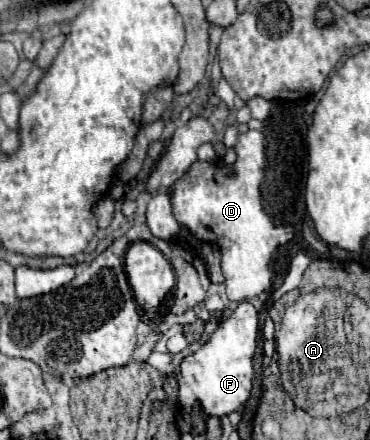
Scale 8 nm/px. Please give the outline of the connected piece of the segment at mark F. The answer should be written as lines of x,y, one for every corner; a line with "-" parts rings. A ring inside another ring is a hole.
240,303
238,309
214,331
212,339
204,343
196,353
186,357
180,363
182,379
180,385
180,403
186,411
190,411
194,401
200,401
208,415
224,417
236,409
240,409
250,397
252,389
252,357
256,351
258,339
258,313
250,303

